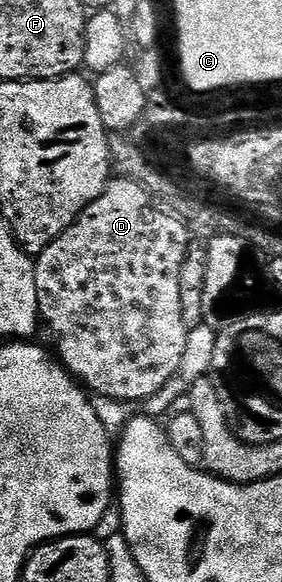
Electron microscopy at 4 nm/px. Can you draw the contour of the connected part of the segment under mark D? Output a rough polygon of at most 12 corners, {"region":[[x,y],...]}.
{"region":[[114,177],[36,255],[86,391],[145,402],[191,332],[191,235]]}

